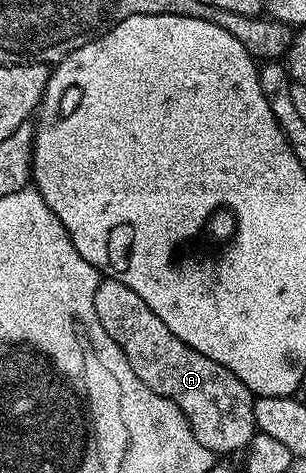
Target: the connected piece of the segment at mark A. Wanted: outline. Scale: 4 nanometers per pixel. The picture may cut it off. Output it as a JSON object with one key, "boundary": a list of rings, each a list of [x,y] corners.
{"boundary":[[[104,278],[100,281],[94,292],[94,312],[98,312],[98,320],[102,320],[102,328],[106,328],[114,344],[118,344],[126,360],[130,360],[134,376],[138,376],[138,380],[142,380],[146,388],[170,400],[183,412],[194,436],[198,436],[198,444],[202,444],[202,448],[211,450],[216,456],[232,456],[228,454],[234,453],[235,450],[243,451],[247,447],[248,441],[258,432],[254,420],[254,395],[246,388],[246,384],[242,384],[242,380],[238,380],[238,376],[234,376],[234,372],[178,340],[178,336],[174,336],[174,332],[170,332],[170,328],[166,328],[166,324],[162,324],[158,316],[154,316],[146,300],[142,300],[138,292],[130,292],[130,288],[126,288],[126,284],[118,280]]]}

